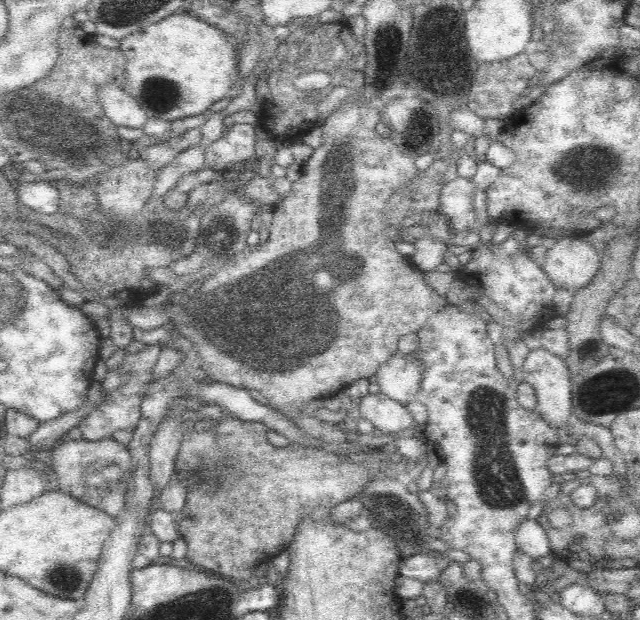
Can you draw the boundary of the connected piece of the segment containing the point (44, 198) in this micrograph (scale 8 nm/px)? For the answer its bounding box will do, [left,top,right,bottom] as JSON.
[16,177,60,217]

